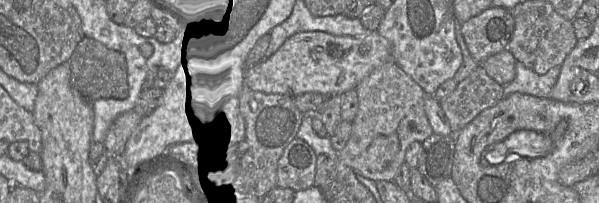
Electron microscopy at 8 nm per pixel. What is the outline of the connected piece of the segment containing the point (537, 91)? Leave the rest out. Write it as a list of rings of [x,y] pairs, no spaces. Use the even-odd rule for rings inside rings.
[[[517,60],[515,70],[514,80],[503,87],[504,97],[513,93],[521,93],[539,98],[549,98],[560,74],[560,67],[553,67],[547,73],[539,75]]]

